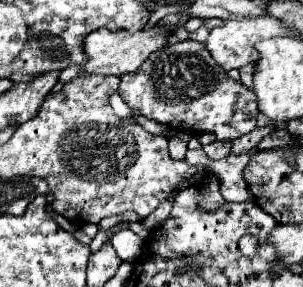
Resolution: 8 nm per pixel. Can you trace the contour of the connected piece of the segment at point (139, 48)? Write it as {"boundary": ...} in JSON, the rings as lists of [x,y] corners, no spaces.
{"boundary":[[[100,28],[96,32],[92,32],[86,42],[84,42],[84,52],[88,54],[88,64],[84,66],[68,66],[66,70],[60,72],[59,81],[68,82],[72,80],[74,76],[78,74],[114,74],[114,76],[120,76],[120,74],[126,74],[126,72],[134,72],[140,68],[140,64],[156,50],[164,48],[166,42],[168,42],[168,36],[170,32],[156,32],[154,30],[140,30],[136,34],[130,34],[130,32],[124,32],[124,30],[118,30],[118,32],[110,32],[108,28]]]}

